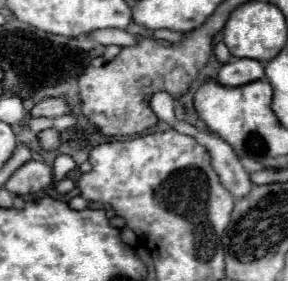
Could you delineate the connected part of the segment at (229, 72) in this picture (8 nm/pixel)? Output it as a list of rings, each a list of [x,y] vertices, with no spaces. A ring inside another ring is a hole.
[[[232,58],[220,68],[218,82],[224,86],[242,86],[264,78],[264,66],[252,58]]]

